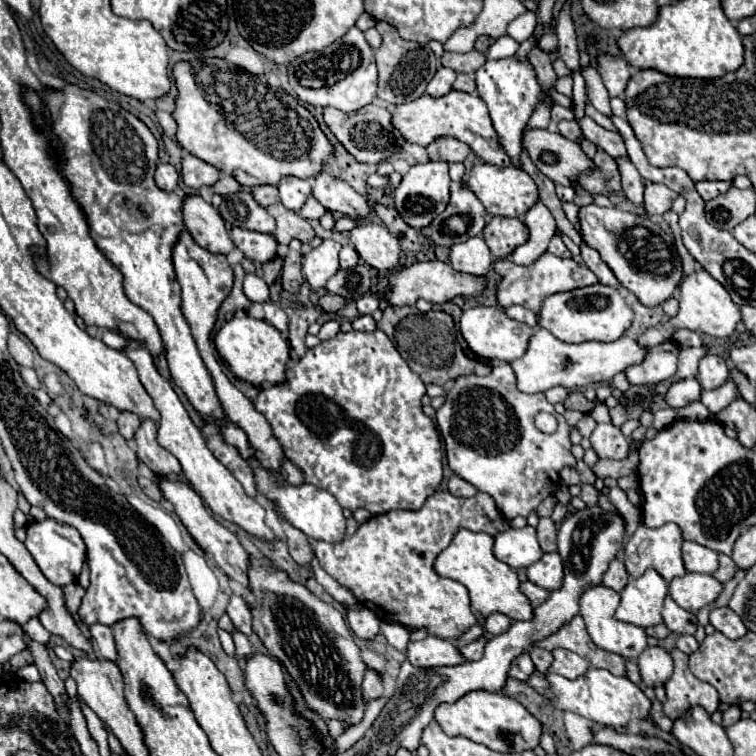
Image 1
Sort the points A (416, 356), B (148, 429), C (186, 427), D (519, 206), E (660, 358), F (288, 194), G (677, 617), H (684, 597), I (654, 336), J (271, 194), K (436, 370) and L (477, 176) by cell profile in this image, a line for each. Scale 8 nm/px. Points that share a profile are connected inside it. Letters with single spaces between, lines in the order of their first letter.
A K
B
C
D L
E
F
G
H
I
J

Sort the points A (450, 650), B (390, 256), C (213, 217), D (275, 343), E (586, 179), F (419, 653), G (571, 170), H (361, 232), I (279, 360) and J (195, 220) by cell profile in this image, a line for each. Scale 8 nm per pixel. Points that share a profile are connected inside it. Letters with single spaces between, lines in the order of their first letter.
A F
B H
C J
D I
E
G

